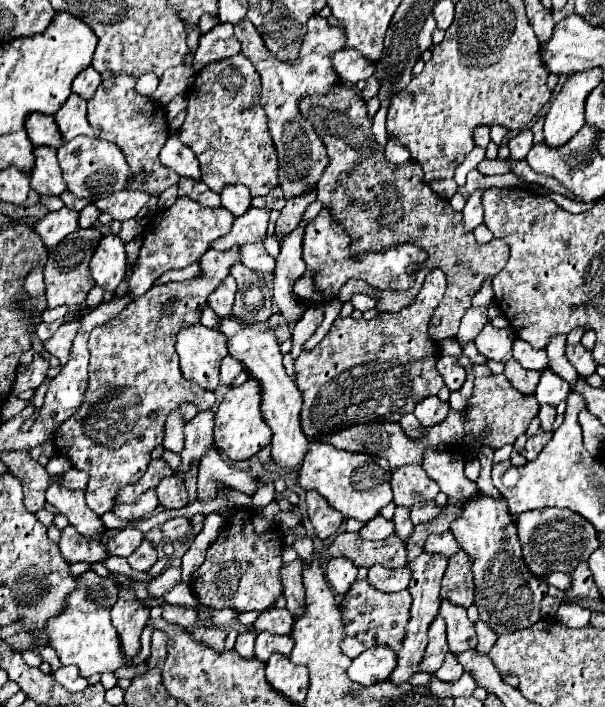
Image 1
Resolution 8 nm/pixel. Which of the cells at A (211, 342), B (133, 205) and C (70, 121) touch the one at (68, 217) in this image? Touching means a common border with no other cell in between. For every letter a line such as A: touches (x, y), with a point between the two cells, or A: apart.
A: apart
B: apart
C: apart

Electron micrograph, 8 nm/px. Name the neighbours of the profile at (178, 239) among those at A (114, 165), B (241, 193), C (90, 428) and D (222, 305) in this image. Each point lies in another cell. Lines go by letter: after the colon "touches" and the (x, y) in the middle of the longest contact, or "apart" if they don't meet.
A: apart
B: touches (228, 210)
C: touches (143, 293)
D: apart

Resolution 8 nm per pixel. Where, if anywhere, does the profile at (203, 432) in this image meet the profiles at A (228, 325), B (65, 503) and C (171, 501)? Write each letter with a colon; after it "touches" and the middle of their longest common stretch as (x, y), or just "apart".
A: apart
B: apart
C: touches (177, 478)

